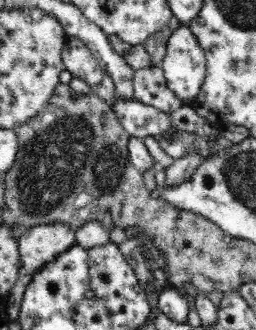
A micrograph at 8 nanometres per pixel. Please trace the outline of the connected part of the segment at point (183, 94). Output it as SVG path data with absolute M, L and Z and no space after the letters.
M187 26L173 32L159 66L169 90L184 104L192 104L206 77L206 56Z

